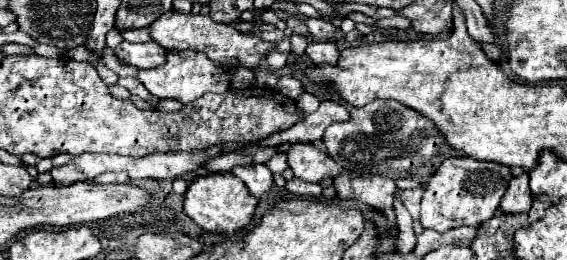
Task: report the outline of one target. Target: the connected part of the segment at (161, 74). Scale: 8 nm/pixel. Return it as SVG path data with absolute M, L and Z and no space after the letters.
M170 53L168 55L168 63L164 67L140 71L138 79L158 99L176 99L182 105L186 105L186 103L196 101L198 97L202 97L208 91L226 93L230 89L232 71L224 71L224 67L212 63L204 53L196 53L192 57L180 57L176 53Z

